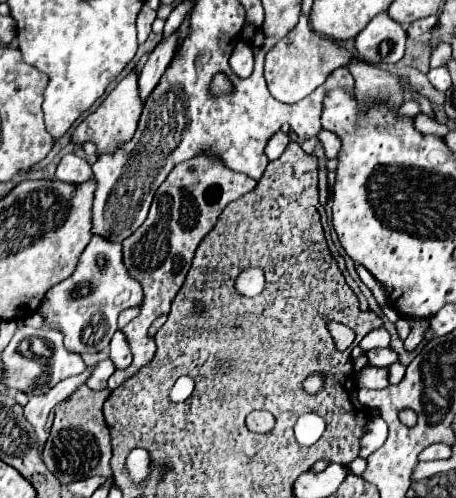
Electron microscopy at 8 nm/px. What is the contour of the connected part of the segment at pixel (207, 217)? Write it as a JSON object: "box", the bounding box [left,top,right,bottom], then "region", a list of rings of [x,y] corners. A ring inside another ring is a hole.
{"box":[109,153,257,391],"region":[[[197,153],[189,161],[181,161],[179,165],[175,165],[175,169],[169,173],[169,177],[161,183],[161,187],[157,189],[157,193],[153,197],[149,217],[133,235],[129,235],[123,241],[123,263],[125,263],[129,275],[141,283],[143,301],[139,305],[139,315],[123,331],[123,333],[127,333],[129,343],[131,343],[133,363],[127,369],[119,369],[109,377],[111,391],[115,387],[119,387],[123,381],[127,381],[129,375],[133,377],[141,367],[151,363],[151,359],[155,355],[155,343],[151,339],[147,339],[147,335],[145,335],[149,325],[157,317],[169,313],[171,301],[177,295],[177,291],[181,289],[181,285],[191,269],[191,263],[193,263],[199,243],[213,229],[213,225],[217,223],[223,209],[231,201],[241,197],[243,193],[251,191],[255,185],[257,185],[257,181],[253,181],[251,177],[247,177],[243,173],[229,169],[219,159],[215,159],[207,153]]]}

